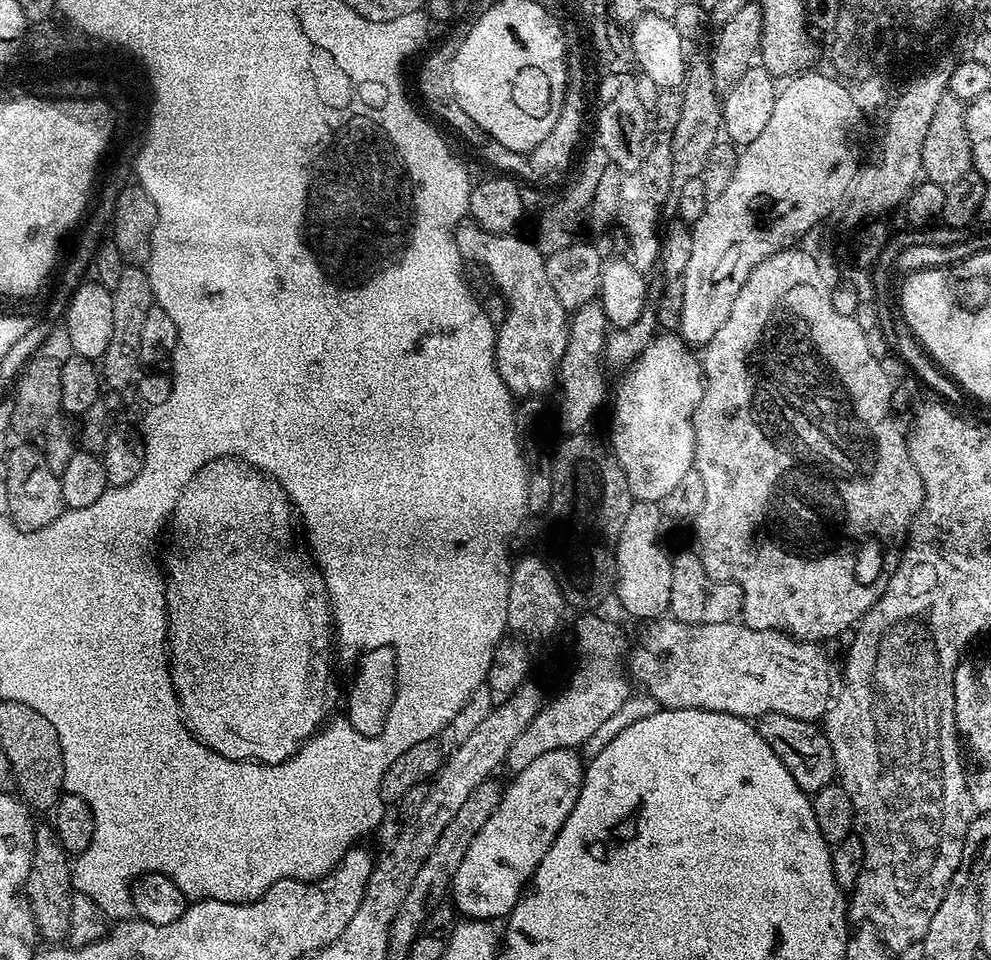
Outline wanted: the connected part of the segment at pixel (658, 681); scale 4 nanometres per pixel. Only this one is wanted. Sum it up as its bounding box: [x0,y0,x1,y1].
[630,618,834,722]

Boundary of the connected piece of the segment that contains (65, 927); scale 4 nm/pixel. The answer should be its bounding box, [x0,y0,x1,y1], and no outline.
[28,823,74,942]

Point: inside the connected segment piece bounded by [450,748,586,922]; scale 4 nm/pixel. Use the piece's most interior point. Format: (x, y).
(499, 864)

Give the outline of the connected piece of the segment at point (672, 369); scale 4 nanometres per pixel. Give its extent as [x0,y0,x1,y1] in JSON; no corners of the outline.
[610,335,704,502]

